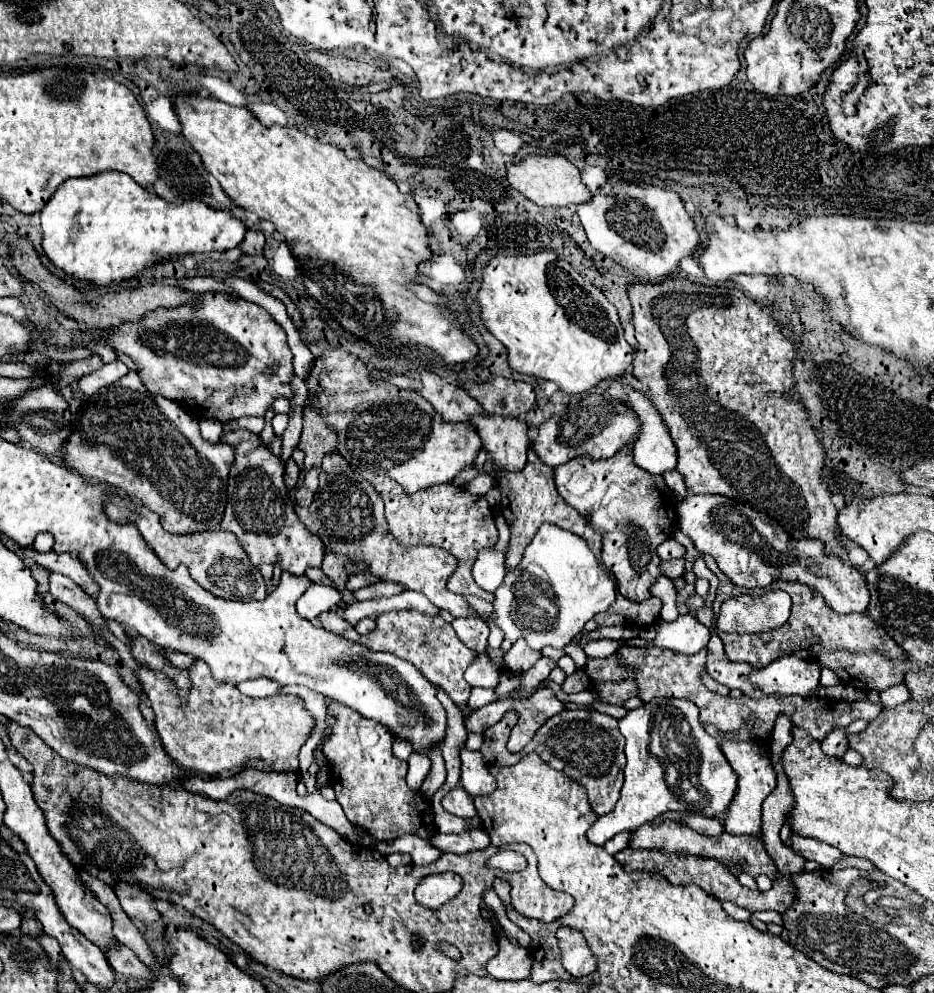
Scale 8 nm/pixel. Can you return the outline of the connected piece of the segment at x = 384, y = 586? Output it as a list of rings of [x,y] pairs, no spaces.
[[[376,582],[372,586],[354,590],[354,598],[356,600],[368,600],[368,598],[382,598],[382,596],[392,596],[392,594],[400,594],[406,588],[402,584],[392,584],[392,582]]]

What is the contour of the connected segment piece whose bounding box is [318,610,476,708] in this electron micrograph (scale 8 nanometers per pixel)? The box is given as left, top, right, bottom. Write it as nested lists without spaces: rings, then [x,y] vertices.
[[[416,610],[384,612],[378,618],[374,618],[376,628],[366,636],[356,634],[354,628],[336,612],[326,612],[326,614],[318,616],[318,622],[324,630],[328,630],[332,634],[338,634],[338,636],[344,636],[346,640],[360,642],[360,644],[368,646],[374,652],[386,650],[386,652],[392,652],[392,654],[412,662],[422,672],[422,676],[426,680],[430,680],[434,686],[440,686],[452,698],[452,702],[458,708],[466,706],[468,696],[470,696],[470,686],[464,680],[464,670],[474,662],[476,652],[466,648],[458,640],[452,624],[444,622],[440,616],[424,616],[422,612],[416,612]]]

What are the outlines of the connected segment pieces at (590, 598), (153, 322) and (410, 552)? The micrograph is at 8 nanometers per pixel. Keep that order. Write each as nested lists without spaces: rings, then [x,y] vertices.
[[[542,524],[540,532],[536,532],[532,542],[528,544],[520,564],[506,574],[504,584],[494,592],[492,622],[504,632],[504,640],[512,644],[524,638],[532,650],[542,650],[544,646],[564,648],[590,618],[594,618],[598,612],[608,610],[616,596],[616,580],[606,572],[602,560],[596,558],[596,554],[590,550],[588,542],[582,536],[554,528],[554,524]]]
[[[224,292],[200,294],[200,308],[158,308],[138,322],[108,328],[104,330],[104,342],[134,360],[148,392],[186,404],[200,418],[226,422],[242,416],[264,416],[278,396],[292,398],[292,352],[284,328],[262,306]]]
[[[294,450],[292,458],[300,466],[300,472],[296,486],[288,493],[294,504],[294,510],[298,518],[304,522],[304,526],[316,534],[332,552],[326,554],[322,570],[324,574],[334,580],[336,588],[344,594],[344,602],[352,604],[354,598],[346,598],[344,584],[338,584],[340,570],[348,560],[354,562],[366,562],[374,576],[380,576],[380,580],[396,580],[406,584],[408,590],[422,592],[434,606],[448,610],[454,616],[476,616],[466,604],[466,600],[458,594],[452,594],[446,588],[448,576],[456,568],[456,560],[450,552],[444,552],[444,548],[436,546],[416,546],[416,548],[404,548],[388,530],[386,518],[384,518],[384,504],[380,500],[380,494],[372,490],[372,484],[360,476],[360,472],[338,452],[330,452],[324,456],[322,472],[320,472],[320,488],[316,492],[312,506],[297,506],[295,491],[299,489],[305,479],[304,467],[305,454],[302,450]]]

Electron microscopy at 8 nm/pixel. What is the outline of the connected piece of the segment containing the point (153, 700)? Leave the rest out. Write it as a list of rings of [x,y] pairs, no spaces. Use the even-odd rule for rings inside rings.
[[[202,660],[192,664],[190,680],[190,698],[182,702],[162,672],[140,668],[142,688],[156,714],[156,732],[162,738],[164,752],[176,764],[194,772],[216,774],[232,768],[242,770],[248,758],[262,758],[278,772],[298,770],[298,752],[314,728],[314,718],[298,696],[248,698],[234,684],[216,684]]]

